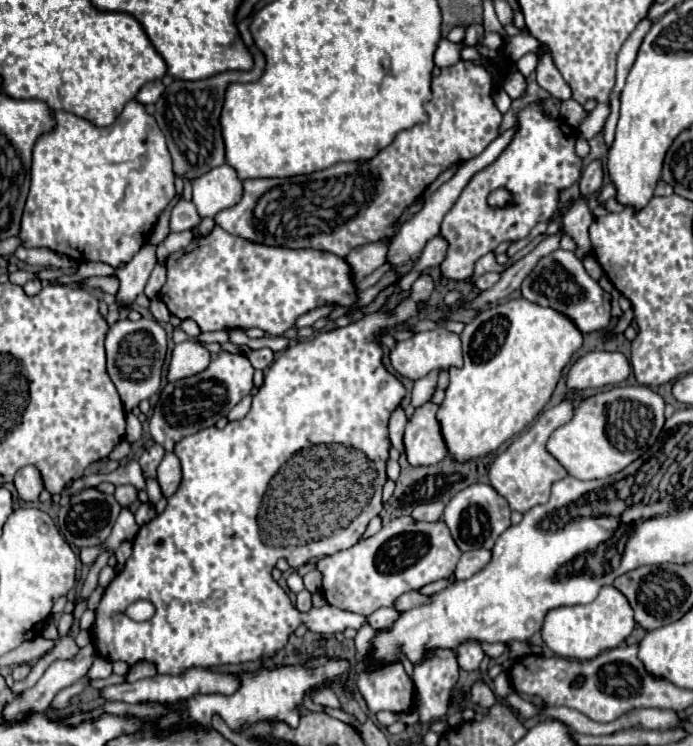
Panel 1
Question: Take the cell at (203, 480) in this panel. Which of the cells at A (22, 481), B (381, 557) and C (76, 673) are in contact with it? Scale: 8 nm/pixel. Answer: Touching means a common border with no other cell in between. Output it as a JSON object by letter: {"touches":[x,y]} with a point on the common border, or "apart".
{"A":"apart","B":{"touches":[337,551]},"C":{"touches":[94,649]}}

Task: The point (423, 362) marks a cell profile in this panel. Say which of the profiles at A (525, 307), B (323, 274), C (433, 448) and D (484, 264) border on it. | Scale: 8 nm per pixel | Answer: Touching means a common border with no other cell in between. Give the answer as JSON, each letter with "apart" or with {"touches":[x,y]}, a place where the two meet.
{"A":{"touches":[462,355]},"B":"apart","C":"apart","D":"apart"}

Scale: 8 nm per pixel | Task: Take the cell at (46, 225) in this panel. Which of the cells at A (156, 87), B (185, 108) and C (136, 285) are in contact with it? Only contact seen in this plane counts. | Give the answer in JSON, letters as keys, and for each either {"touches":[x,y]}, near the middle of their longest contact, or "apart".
{"A":{"touches":[140,102]},"B":{"touches":[166,143]},"C":{"touches":[136,252]}}

